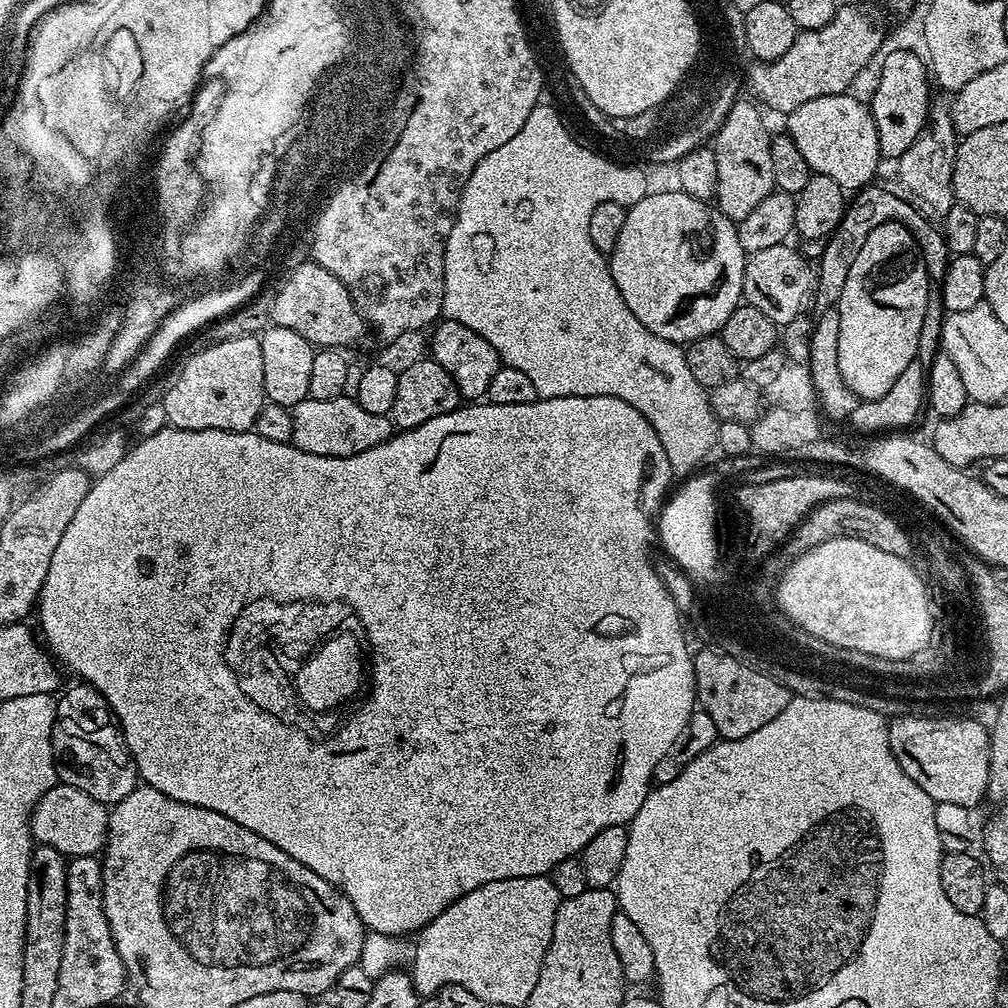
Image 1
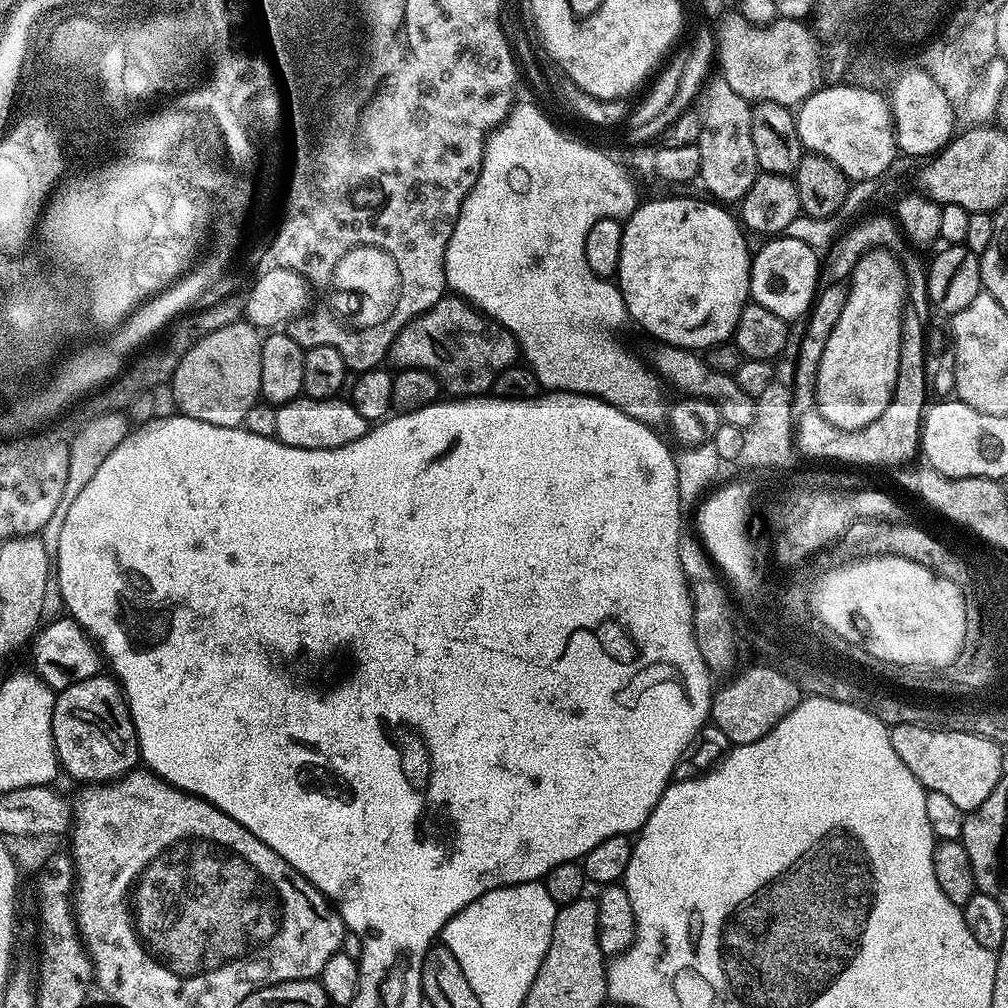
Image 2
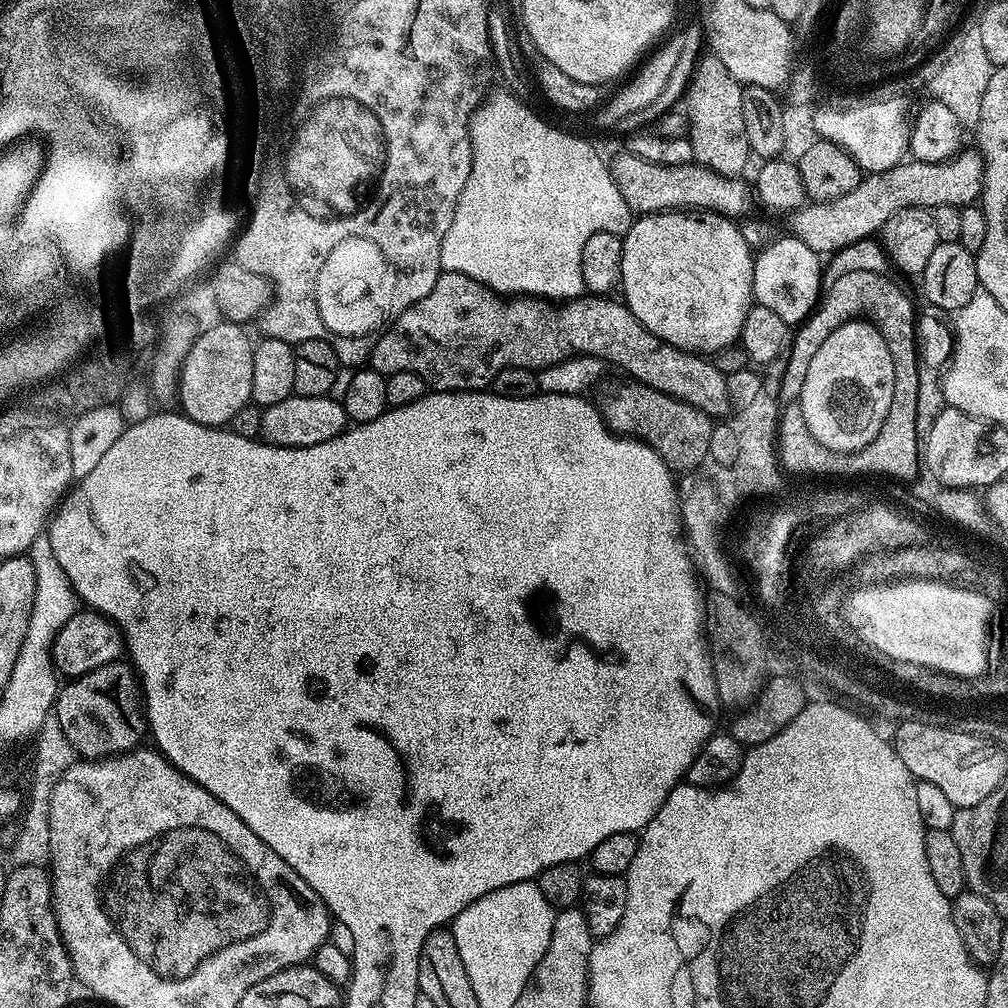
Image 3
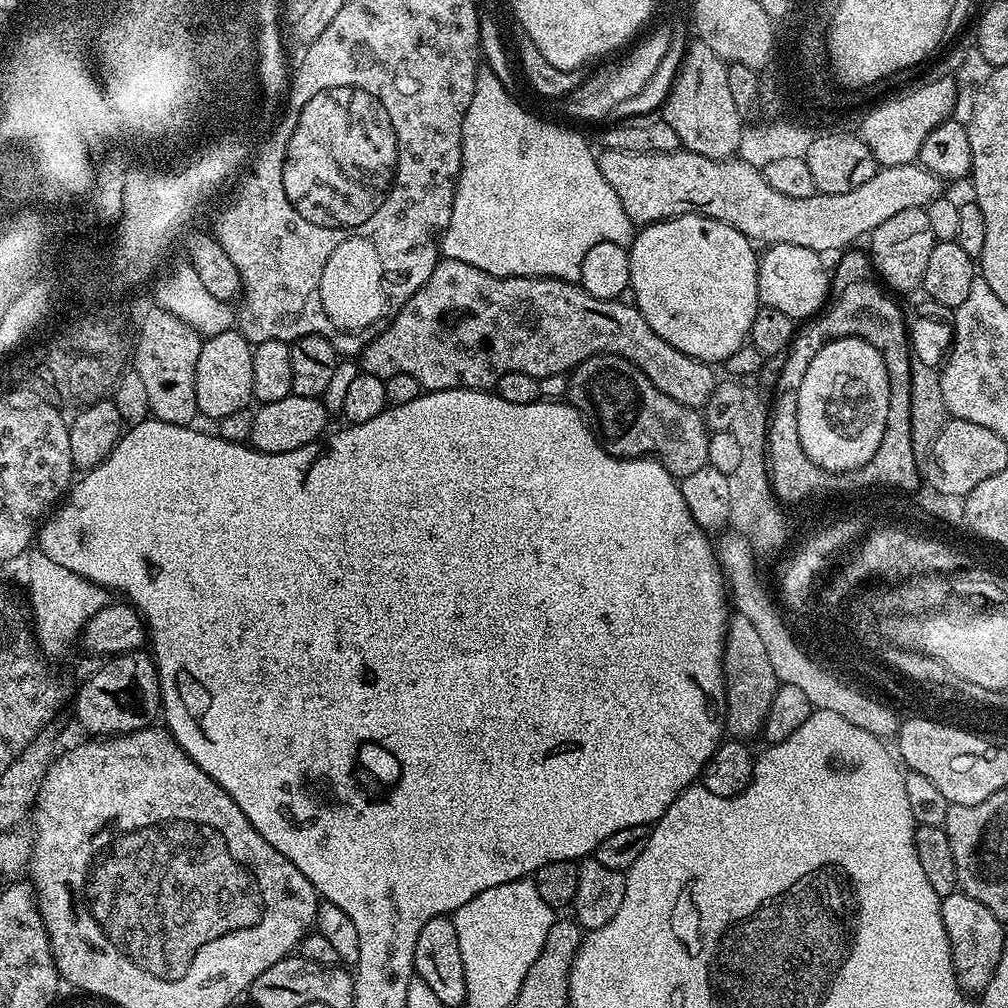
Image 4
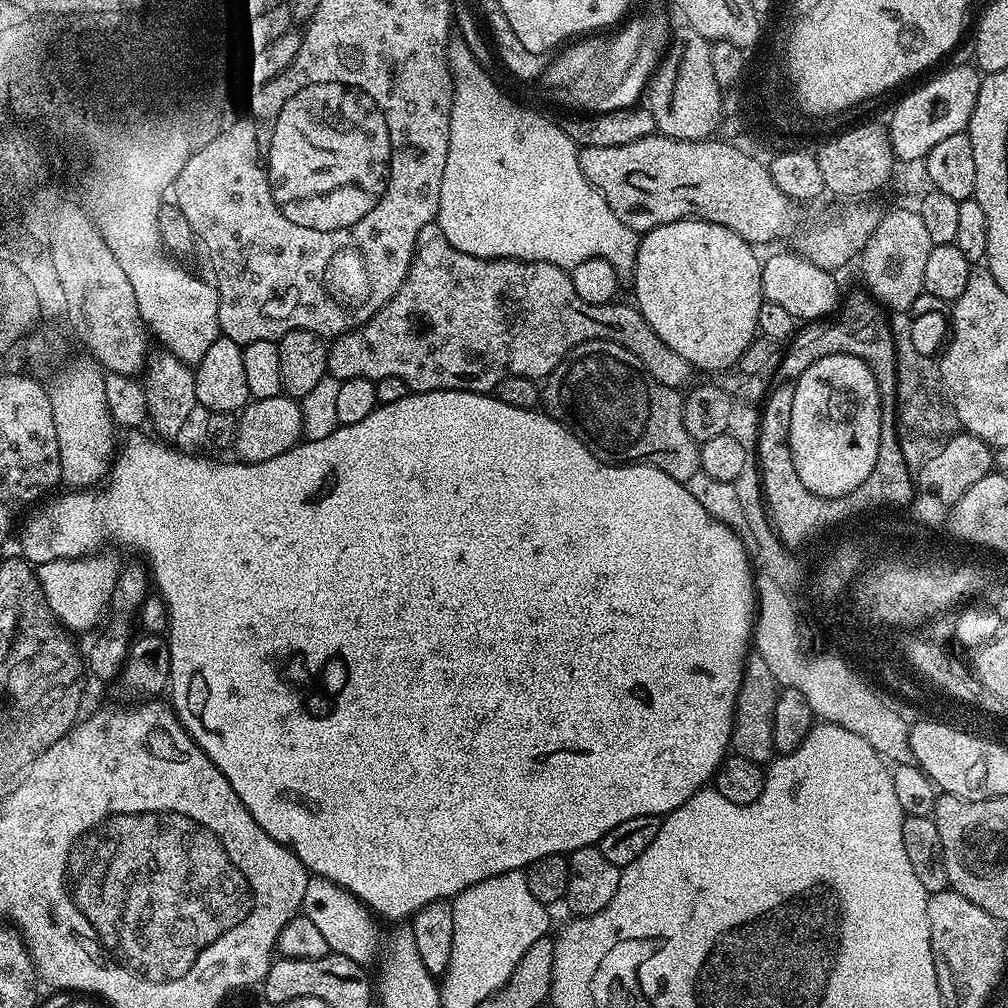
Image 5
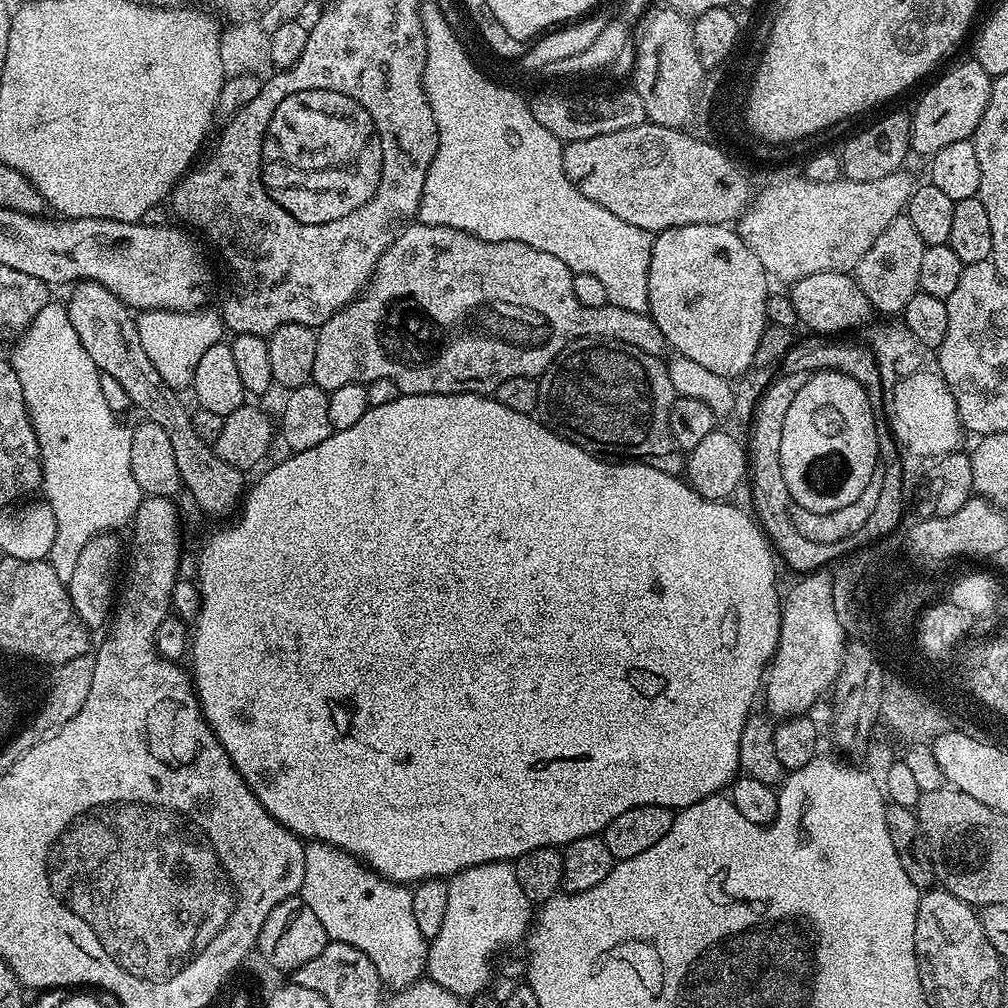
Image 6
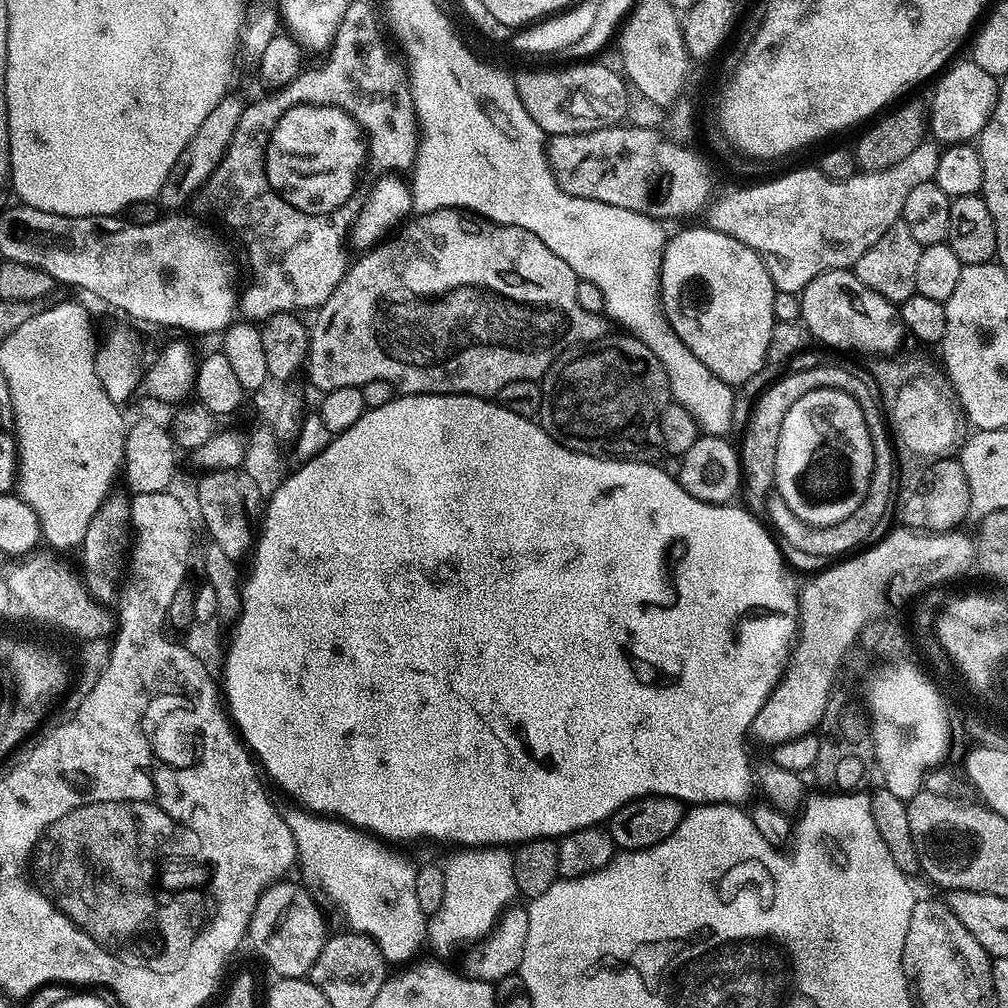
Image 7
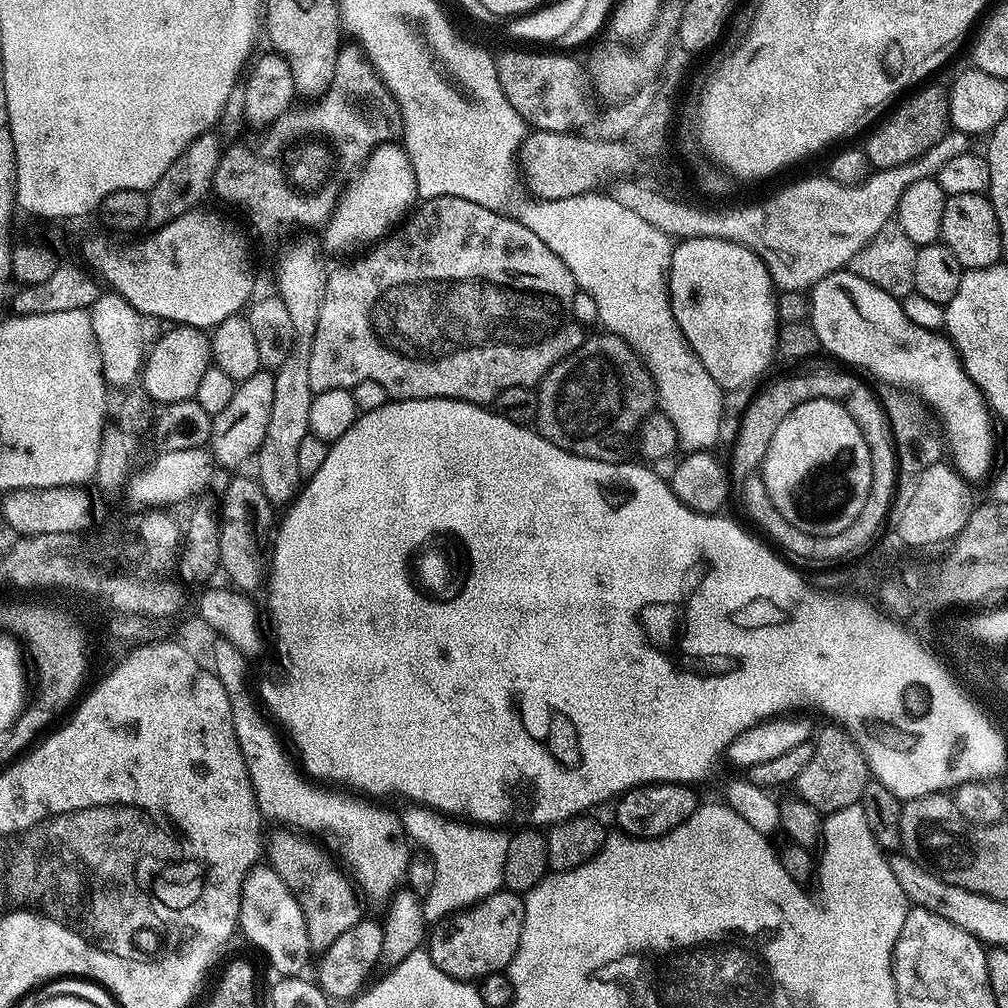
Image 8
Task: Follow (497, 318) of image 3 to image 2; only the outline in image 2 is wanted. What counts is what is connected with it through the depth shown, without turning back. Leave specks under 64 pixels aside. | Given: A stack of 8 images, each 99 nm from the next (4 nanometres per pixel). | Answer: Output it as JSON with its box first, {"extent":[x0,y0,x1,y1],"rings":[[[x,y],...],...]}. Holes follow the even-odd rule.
{"extent":[390,294,757,430],"rings":[[[448,294],[443,300],[437,302],[430,311],[415,316],[396,335],[392,343],[390,360],[391,363],[396,363],[397,369],[421,368],[432,372],[449,397],[471,398],[491,393],[494,378],[498,378],[498,374],[502,374],[502,370],[506,370],[511,364],[517,363],[518,349],[516,339],[505,328],[493,327],[488,317],[473,308],[467,300],[462,300],[455,294]],[[660,344],[657,349],[655,371],[669,385],[672,383],[678,391],[682,392],[680,394],[698,400],[713,400],[720,408],[720,418],[723,423],[733,424],[745,430],[751,429],[757,423],[757,401],[750,394],[746,394],[742,386],[738,386],[735,375],[714,370],[708,365],[707,359],[695,351],[675,348],[669,344]]]}

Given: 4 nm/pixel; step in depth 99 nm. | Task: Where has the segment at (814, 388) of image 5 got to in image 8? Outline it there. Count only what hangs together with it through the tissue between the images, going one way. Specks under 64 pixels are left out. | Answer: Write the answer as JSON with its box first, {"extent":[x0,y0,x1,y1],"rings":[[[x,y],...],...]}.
{"extent":[762,398,872,536],"rings":[[[818,398],[802,402],[779,423],[770,439],[769,449],[766,450],[762,475],[766,494],[770,494],[770,502],[778,506],[778,514],[782,514],[786,522],[815,536],[838,534],[846,530],[846,526],[850,526],[858,514],[862,514],[862,506],[866,506],[872,485],[870,450],[866,446],[866,438],[862,438],[862,430],[858,430],[858,422],[850,418],[843,403]]]}

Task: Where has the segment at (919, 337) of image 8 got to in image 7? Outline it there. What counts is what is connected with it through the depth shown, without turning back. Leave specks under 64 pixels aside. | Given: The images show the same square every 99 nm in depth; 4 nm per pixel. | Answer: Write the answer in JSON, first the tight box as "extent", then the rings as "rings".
{"extent":[799,269,906,354],"rings":[[[834,269],[814,278],[799,293],[800,320],[817,341],[832,348],[849,348],[852,352],[892,354],[903,340],[906,329],[900,321],[900,310],[882,294],[864,288],[855,271]]]}

